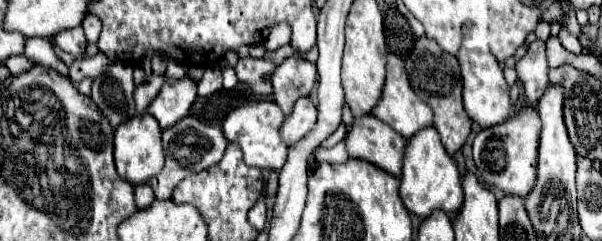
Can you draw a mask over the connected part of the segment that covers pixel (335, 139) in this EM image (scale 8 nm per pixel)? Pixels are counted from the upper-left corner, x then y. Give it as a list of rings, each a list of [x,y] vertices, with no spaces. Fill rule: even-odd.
[[[342,122],[341,125],[339,125],[339,127],[337,128],[337,130],[321,143],[321,146],[323,148],[331,148],[337,143],[341,142],[344,139],[345,135],[346,128],[344,123]]]

